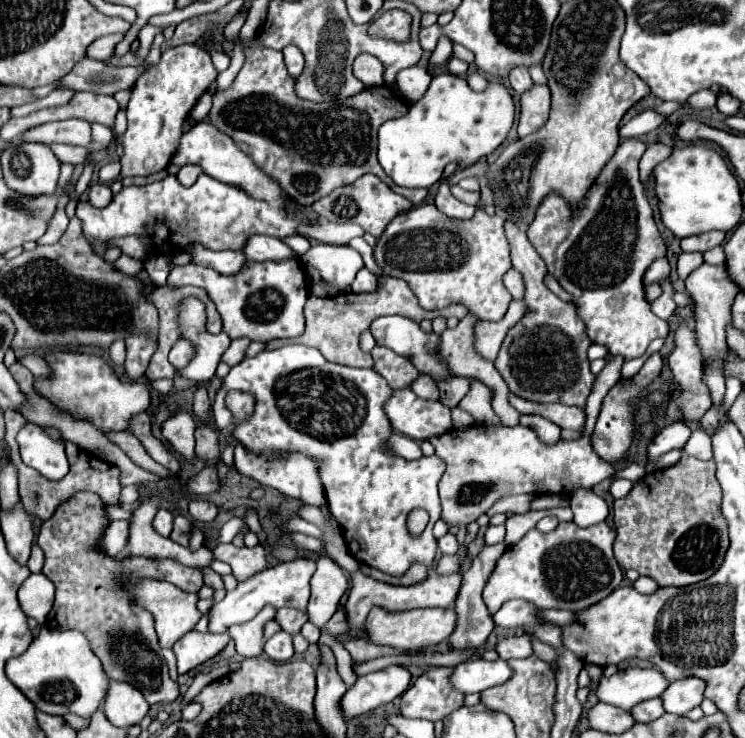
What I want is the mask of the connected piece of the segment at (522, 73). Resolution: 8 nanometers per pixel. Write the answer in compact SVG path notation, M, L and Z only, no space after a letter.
M515 66L511 72L509 72L509 82L511 82L511 88L517 92L517 94L523 94L525 88L531 88L533 80L527 72L525 66Z

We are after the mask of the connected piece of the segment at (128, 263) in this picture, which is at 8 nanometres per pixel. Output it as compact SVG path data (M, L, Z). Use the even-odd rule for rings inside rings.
M121 254L119 260L117 260L113 266L115 266L121 274L125 274L125 276L135 276L135 274L139 274L139 272L143 270L143 262L137 260L137 258L131 258L131 256L127 256L127 254Z

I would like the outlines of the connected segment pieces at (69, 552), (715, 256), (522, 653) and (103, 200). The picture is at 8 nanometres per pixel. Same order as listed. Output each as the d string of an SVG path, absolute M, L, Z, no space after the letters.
M77 492L73 494L67 502L63 502L55 514L43 522L39 536L37 536L37 544L41 546L41 550L45 552L45 566L43 566L43 574L49 576L49 580L55 584L57 592L55 592L55 602L53 602L53 612L47 618L47 626L55 628L55 630L79 630L89 638L91 650L93 654L101 660L105 674L111 680L117 682L129 682L131 686L135 686L149 704L159 704L159 702L171 702L179 696L179 686L177 682L173 682L169 678L167 672L167 664L165 658L161 656L161 648L157 642L157 634L153 628L153 616L137 606L129 594L127 594L127 580L167 580L171 584L175 584L177 588L181 588L183 592L199 592L199 588L203 586L203 578L201 572L197 568L189 568L183 566L181 562L173 560L173 558L165 558L165 560L153 560L153 558L143 558L143 556L133 556L133 558L113 558L107 556L101 550L101 538L103 532L107 528L107 524L111 522L111 518L107 516L107 506L105 502L99 498L99 494L95 492Z
M715 246L713 250L707 250L705 254L705 262L707 264L725 264L727 262L727 256L725 256L725 250L723 250L723 246Z
M521 634L521 636L511 636L511 638L501 640L495 650L499 652L499 656L503 660L525 658L525 656L533 654L533 644L531 644L531 638L527 638L525 634Z
M91 182L89 186L89 194L87 194L87 200L91 206L95 208L103 208L111 202L111 190L107 184L101 184L101 182Z

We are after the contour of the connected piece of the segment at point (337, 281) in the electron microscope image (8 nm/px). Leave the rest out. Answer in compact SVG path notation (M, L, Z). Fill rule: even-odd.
M315 244L303 256L305 266L313 266L321 272L323 280L331 280L339 290L351 286L357 272L363 268L363 260L351 246L335 244Z

